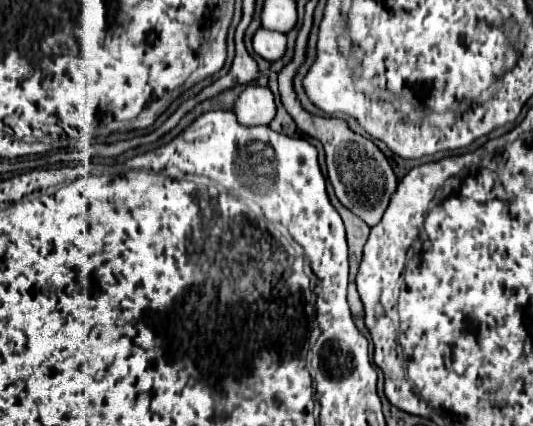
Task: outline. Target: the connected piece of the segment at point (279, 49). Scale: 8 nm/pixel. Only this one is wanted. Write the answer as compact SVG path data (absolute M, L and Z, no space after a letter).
M258 28L252 36L252 46L256 54L260 54L264 60L274 62L284 54L286 48L286 36L280 32L272 32L266 28Z

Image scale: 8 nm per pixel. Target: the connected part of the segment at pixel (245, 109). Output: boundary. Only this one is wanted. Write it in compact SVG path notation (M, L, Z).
M248 84L234 100L234 114L244 126L268 124L276 114L276 104L270 88Z

